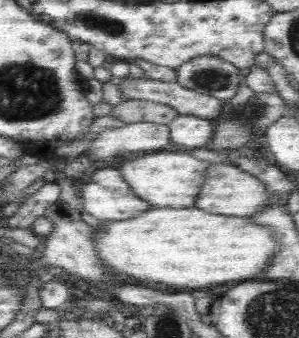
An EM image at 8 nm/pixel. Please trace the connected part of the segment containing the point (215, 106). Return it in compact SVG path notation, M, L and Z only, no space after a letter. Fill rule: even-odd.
M145 74L141 77L126 76L117 87L130 100L156 102L170 106L179 115L192 114L209 121L223 113L225 103L213 96L184 88L177 81L162 82Z

